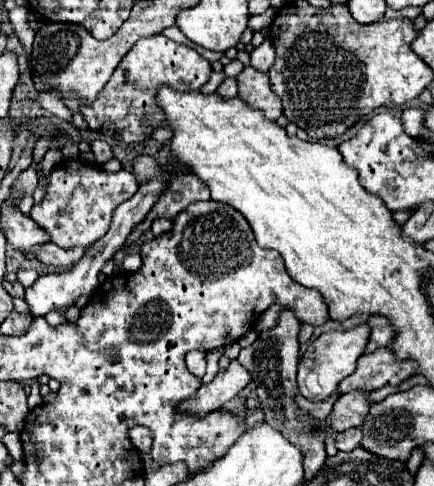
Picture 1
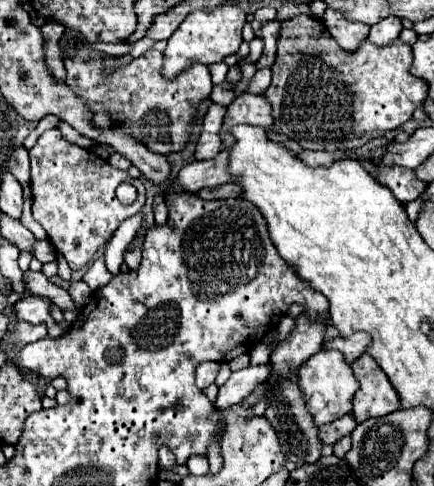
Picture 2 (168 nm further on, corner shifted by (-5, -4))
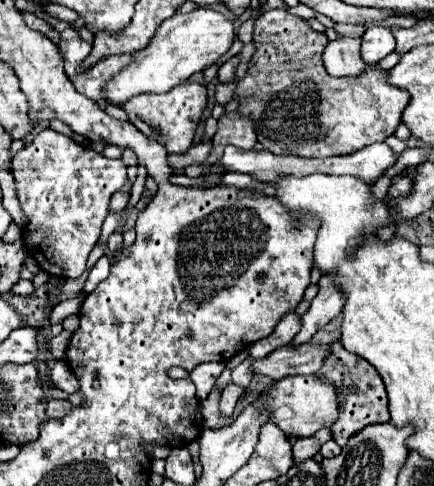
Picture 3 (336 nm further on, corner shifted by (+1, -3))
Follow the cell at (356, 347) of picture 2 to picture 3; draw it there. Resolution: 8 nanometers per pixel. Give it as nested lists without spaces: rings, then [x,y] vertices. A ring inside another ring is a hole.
[[[302,344],[302,346],[282,346],[266,358],[254,362],[254,374],[264,374],[274,380],[292,374],[314,374],[320,370],[324,356],[330,346]]]

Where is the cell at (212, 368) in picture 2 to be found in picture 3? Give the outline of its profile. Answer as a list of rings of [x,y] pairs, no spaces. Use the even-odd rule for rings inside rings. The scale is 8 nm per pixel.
[[[204,362],[204,364],[198,364],[190,372],[190,378],[196,384],[196,396],[198,396],[198,400],[206,400],[206,396],[214,388],[218,376],[222,374],[222,370],[224,370],[224,362]]]

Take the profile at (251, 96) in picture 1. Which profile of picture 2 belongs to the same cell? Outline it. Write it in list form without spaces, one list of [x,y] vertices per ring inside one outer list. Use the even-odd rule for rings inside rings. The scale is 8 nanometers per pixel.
[[[242,93],[242,95],[238,95],[228,105],[226,123],[222,125],[222,143],[224,143],[224,147],[230,147],[230,135],[226,135],[226,131],[232,125],[238,125],[238,123],[270,127],[274,123],[270,101],[264,95],[254,95],[254,93]]]

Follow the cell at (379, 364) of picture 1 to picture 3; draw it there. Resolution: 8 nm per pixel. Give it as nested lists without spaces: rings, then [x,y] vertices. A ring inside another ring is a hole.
[[[338,340],[330,346],[328,356],[324,358],[324,366],[314,376],[324,382],[330,382],[338,392],[338,418],[330,428],[332,440],[338,446],[344,448],[350,436],[354,436],[356,432],[360,432],[362,428],[366,428],[370,424],[390,422],[388,396],[386,396],[386,388],[384,388],[380,374],[364,358],[344,350],[344,346]]]

